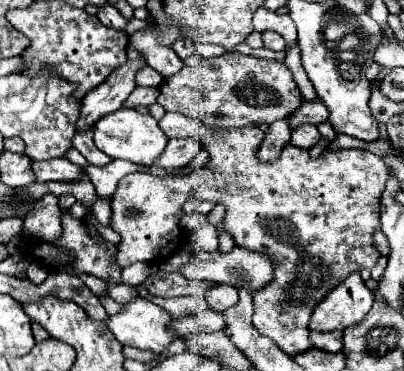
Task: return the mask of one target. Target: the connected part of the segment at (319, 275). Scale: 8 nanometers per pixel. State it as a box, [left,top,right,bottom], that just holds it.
[110,113,388,355]

